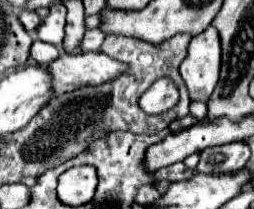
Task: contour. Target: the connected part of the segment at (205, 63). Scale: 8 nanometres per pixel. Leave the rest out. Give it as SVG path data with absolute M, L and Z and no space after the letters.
M209 26L205 32L191 38L185 60L181 62L181 76L189 88L191 100L207 102L217 80L221 66L219 32Z

